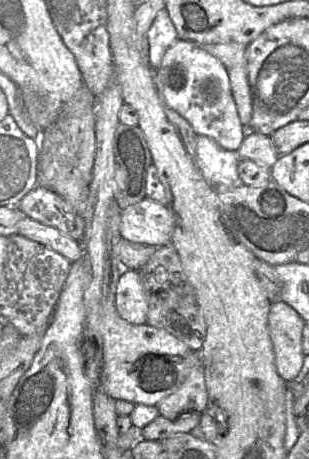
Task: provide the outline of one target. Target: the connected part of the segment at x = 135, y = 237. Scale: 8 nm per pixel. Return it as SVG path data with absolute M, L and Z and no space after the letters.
M143 198L120 212L120 236L131 244L169 245L174 228L175 218L171 210L149 198Z

